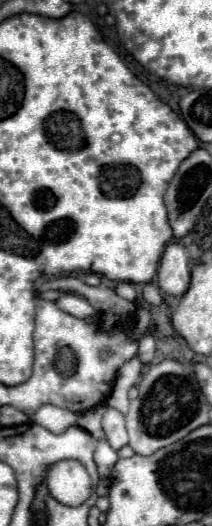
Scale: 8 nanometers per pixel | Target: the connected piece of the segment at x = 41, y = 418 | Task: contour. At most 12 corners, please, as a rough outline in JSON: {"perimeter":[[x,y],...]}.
{"perimeter":[[56,405],[40,407],[34,423],[60,433],[76,425],[76,415]]}

